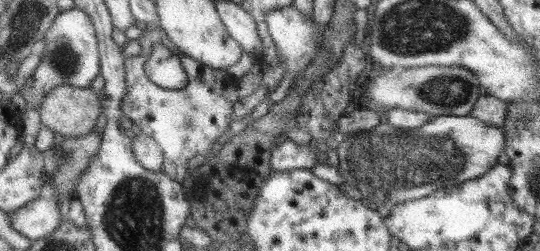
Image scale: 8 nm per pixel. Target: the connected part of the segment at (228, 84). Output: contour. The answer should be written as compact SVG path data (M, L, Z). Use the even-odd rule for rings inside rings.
M160 27L148 28L137 41L141 46L141 57L148 57L153 44L160 43L181 58L182 66L188 72L188 82L184 88L164 89L156 86L145 72L138 69L140 60L134 60L129 63L130 70L125 74L127 91L121 104L123 115L160 145L164 155L164 174L176 182L182 182L184 174L188 174L191 169L187 167L187 162L196 154L210 152L212 145L232 122L232 107L239 101L239 80L226 69L216 70L186 56Z

